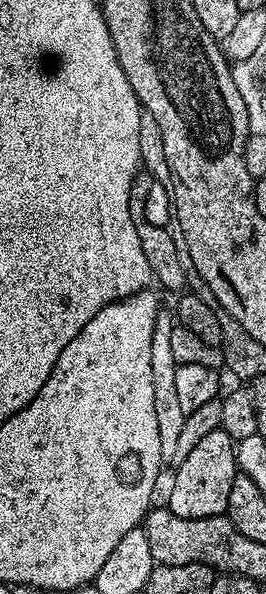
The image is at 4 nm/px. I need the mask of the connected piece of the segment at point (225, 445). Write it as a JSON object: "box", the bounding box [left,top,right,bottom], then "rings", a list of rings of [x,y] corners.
{"box":[166,429,238,518],"rings":[[[222,429],[209,432],[194,444],[190,456],[179,459],[172,487],[168,490],[166,508],[179,518],[205,518],[218,516],[228,509],[230,487],[238,473],[236,464],[236,442]]]}

